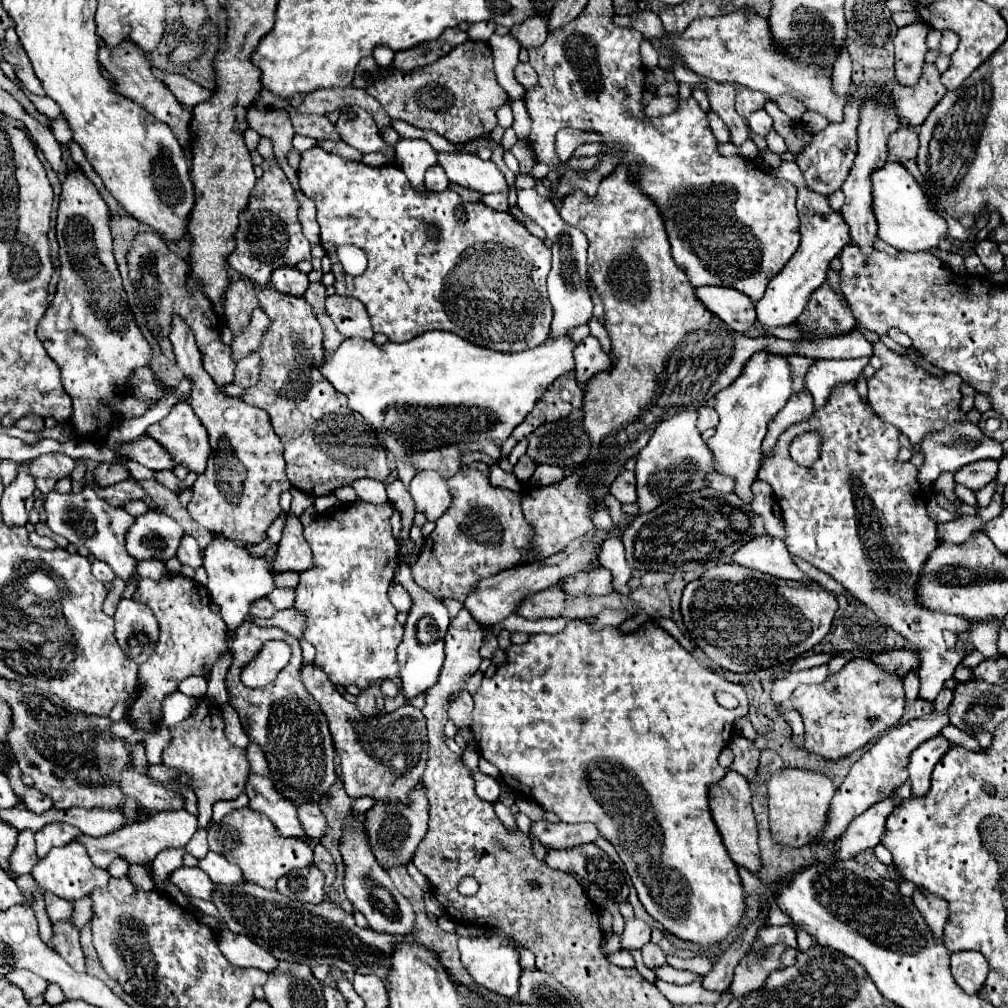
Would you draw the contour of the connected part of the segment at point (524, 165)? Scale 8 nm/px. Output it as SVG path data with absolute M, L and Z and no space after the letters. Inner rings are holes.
M518 140L518 142L510 149L510 151L514 153L518 162L521 163L521 170L519 170L519 173L526 175L526 173L530 171L534 165L534 153L532 151L531 143L529 146L528 140Z

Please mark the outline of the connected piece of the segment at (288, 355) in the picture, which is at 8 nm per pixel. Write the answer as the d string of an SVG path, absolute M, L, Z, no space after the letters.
M270 285L254 289L260 297L260 307L272 323L260 347L260 381L250 387L242 399L270 415L274 433L284 443L290 483L312 497L328 495L360 477L386 483L390 467L386 449L376 431L358 413L348 409L346 397L316 369L324 357L324 347L322 329L312 307L304 297L284 297Z

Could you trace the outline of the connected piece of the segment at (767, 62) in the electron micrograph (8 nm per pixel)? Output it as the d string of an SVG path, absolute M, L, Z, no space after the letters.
M744 9L744 13L730 13L722 17L698 17L694 19L688 29L682 33L664 33L660 39L648 39L654 49L660 53L670 51L674 57L690 71L710 77L714 81L728 81L738 83L756 91L762 91L770 97L790 93L800 99L808 109L824 115L832 123L842 121L842 109L850 97L864 99L874 95L874 89L860 95L848 93L844 97L836 97L832 93L830 71L818 69L816 65L798 65L786 55L780 55L776 45L772 45L772 35L768 33L768 19L756 17L752 11Z

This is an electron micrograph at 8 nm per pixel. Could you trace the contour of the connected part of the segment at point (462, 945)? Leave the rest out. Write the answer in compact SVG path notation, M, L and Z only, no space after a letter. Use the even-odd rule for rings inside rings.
M462 937L458 941L458 951L460 951L460 961L468 969L470 977L484 989L504 995L512 999L516 995L518 987L518 977L520 977L520 963L518 963L518 953L512 945L508 945L500 937Z

